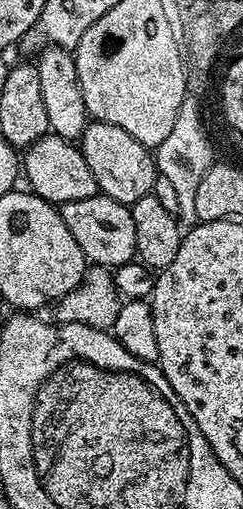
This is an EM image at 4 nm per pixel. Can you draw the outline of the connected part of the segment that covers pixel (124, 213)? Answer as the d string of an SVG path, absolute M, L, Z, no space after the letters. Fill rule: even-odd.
M98 192L87 200L71 200L59 206L63 224L67 224L71 236L75 236L75 244L85 253L92 264L116 268L134 261L137 245L135 244L135 216L132 209L119 200L111 200Z

